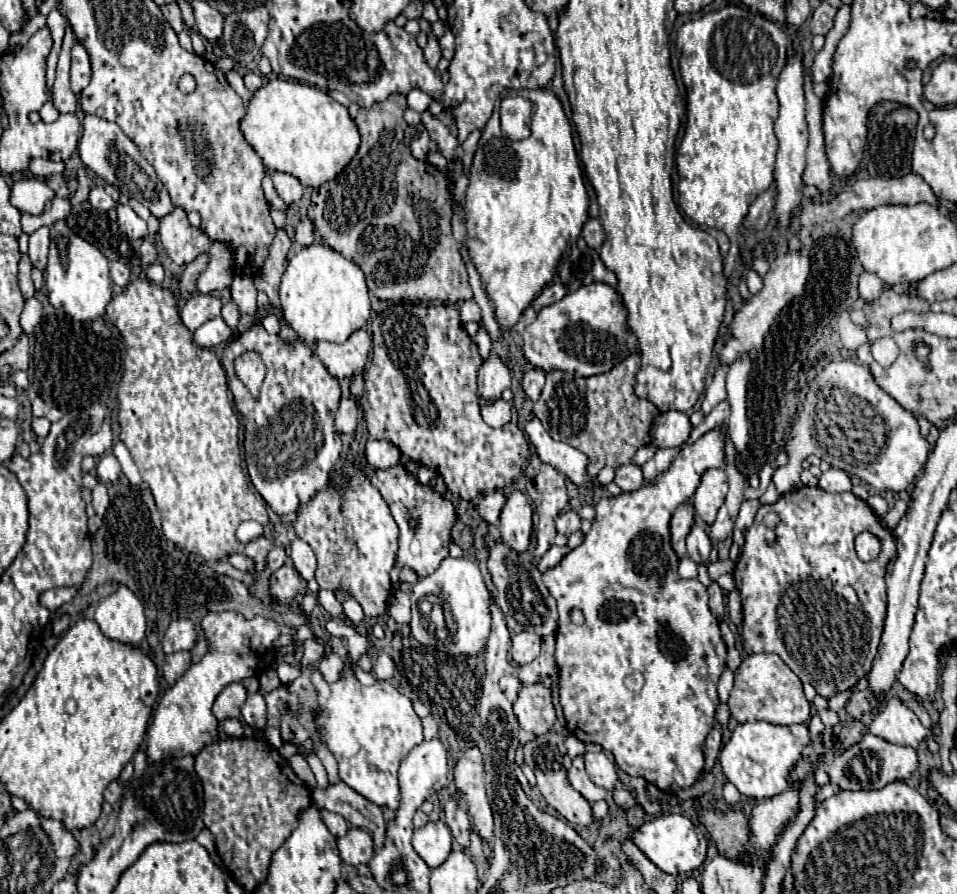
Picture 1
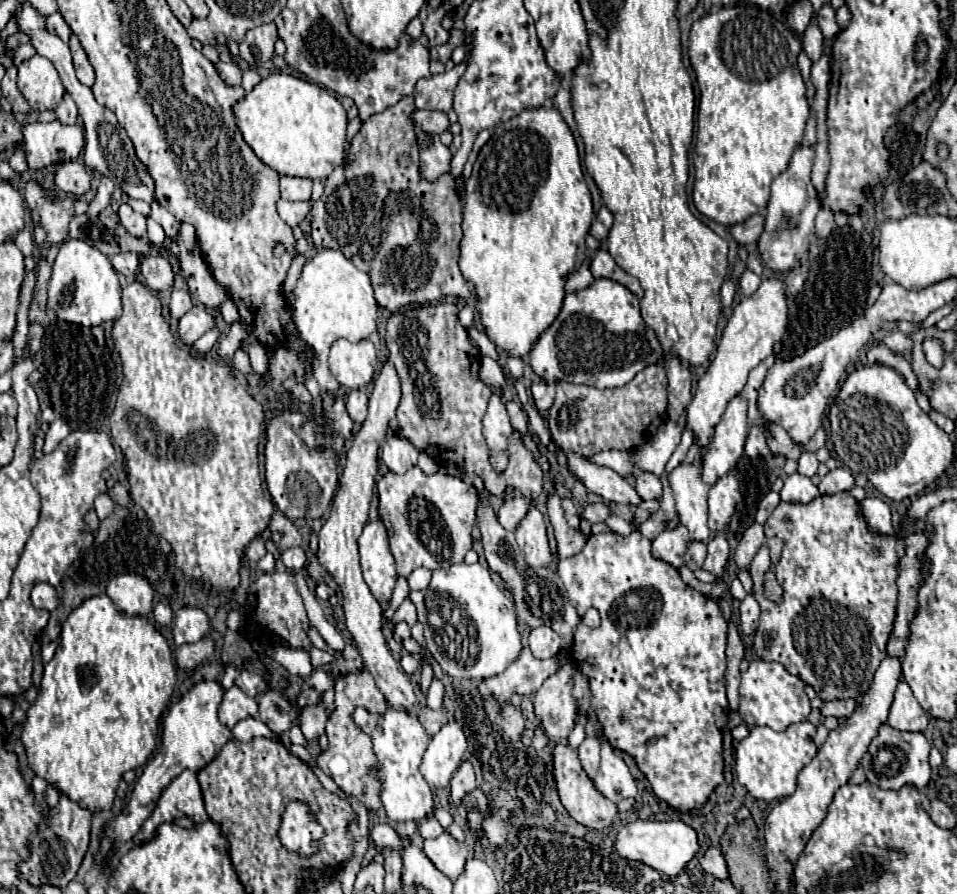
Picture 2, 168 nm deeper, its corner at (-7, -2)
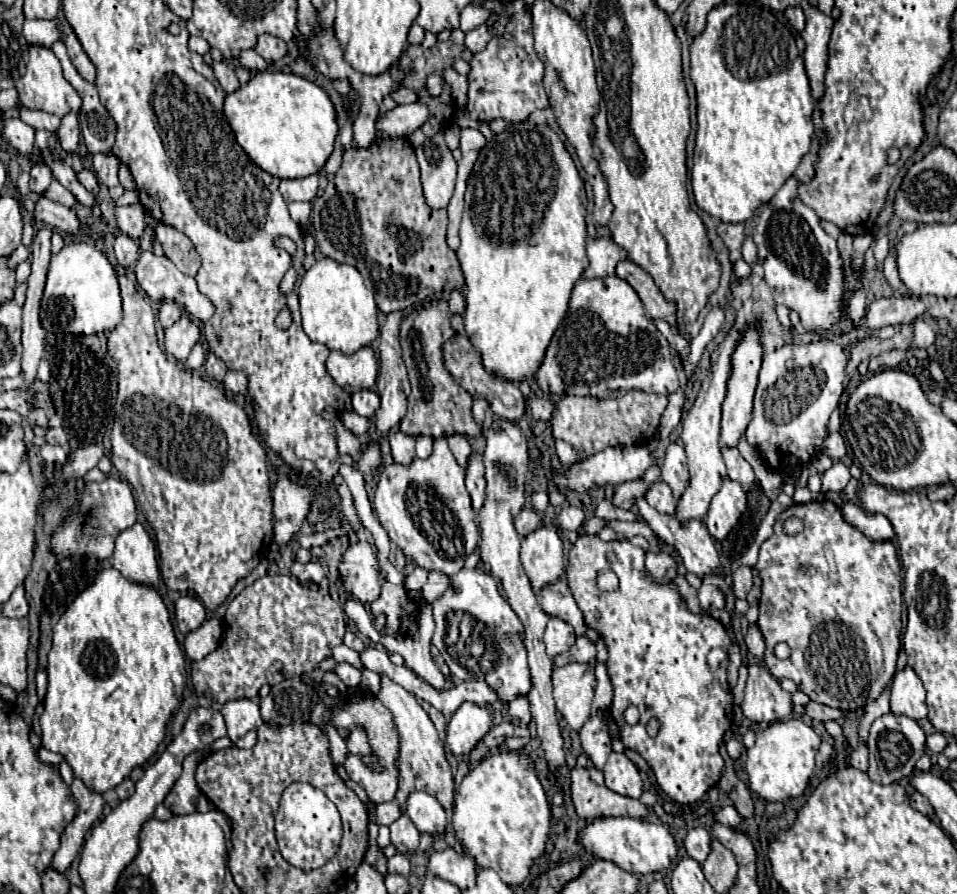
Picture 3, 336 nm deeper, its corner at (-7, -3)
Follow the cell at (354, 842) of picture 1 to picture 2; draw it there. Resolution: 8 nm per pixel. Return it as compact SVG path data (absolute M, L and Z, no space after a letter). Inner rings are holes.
M376 824L370 830L370 842L378 850L384 850L384 848L398 848L400 850L408 842L408 838L398 836L396 830L392 826L388 826L388 824Z

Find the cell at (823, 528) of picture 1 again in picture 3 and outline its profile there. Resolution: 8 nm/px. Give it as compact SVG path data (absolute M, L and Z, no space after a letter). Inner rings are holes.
M810 501L792 505L778 515L774 535L762 543L756 567L762 577L758 627L766 639L764 663L770 673L776 679L792 679L812 701L828 707L858 711L872 703L894 677L900 649L902 577L892 541L870 541L842 519L840 507L832 501ZM790 517L798 517L804 523L804 529L794 537L782 531L784 521ZM780 641L788 643L792 649L788 659L778 659L774 655L774 647Z

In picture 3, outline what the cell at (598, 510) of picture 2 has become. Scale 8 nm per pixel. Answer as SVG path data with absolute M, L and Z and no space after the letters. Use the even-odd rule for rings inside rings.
M642 477L636 481L626 481L614 487L614 505L622 507L622 509L632 509L632 505L636 503L638 497L644 497L648 491L650 483L644 481Z

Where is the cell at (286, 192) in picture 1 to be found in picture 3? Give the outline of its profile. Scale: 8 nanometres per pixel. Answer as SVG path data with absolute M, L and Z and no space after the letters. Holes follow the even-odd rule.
M318 175L280 181L280 193L286 201L312 201L316 197L316 191L318 191Z

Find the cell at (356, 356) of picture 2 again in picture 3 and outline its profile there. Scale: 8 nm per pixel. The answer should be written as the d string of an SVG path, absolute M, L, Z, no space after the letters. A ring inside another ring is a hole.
M362 347L354 355L342 355L340 351L330 351L326 367L328 375L346 393L372 389L378 375L378 361L370 347Z

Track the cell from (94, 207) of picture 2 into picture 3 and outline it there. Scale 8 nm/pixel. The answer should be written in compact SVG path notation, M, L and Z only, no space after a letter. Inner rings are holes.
M112 153L106 155L94 155L94 171L98 175L98 181L106 187L118 185L118 157Z

